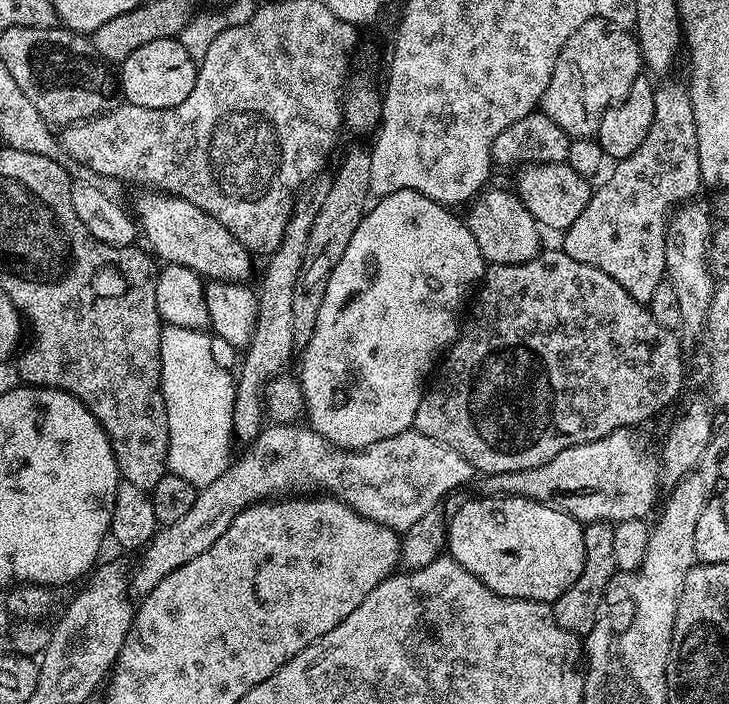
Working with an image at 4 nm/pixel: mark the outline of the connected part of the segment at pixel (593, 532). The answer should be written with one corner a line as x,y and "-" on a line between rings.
599,520
593,524
583,525
582,546
584,547
584,561
582,562
582,574
557,600
551,601
552,613
562,626
562,630
571,632
577,638
587,638
596,625
596,619
600,616
600,610
604,607
604,595
606,586
617,574
614,562
614,530
612,524
606,520

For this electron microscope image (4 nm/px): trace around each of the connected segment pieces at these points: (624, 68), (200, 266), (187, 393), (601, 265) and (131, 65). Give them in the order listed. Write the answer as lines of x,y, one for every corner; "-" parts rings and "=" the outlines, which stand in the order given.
594,19
582,22
574,34
570,34
570,42
562,46
558,54
558,62
554,62
554,70
550,74
550,86
546,86
546,94
540,99
539,107
544,115
549,116
562,130
566,130
572,138
595,137
602,114
613,104
619,104
626,98
630,86
642,75
640,47
635,35
627,28
611,24
609,20
=
155,190
141,193
136,200
134,216
143,239
144,236
148,239
147,247
161,261
186,267
208,280
229,280
239,284
249,279
253,253
244,248
242,242
238,242
222,222
218,222
218,218
206,214
206,210
194,206
194,202
186,202
177,196
165,196
=
167,325
160,333
160,389
166,402
166,418
170,430
168,471
192,483
198,490
210,486
214,478
223,474
234,456
232,423
236,380
229,369
214,362
210,350
211,340
212,336
207,331
184,329
176,325
=
664,84
656,88
654,122
650,122
650,130
642,146
638,146
638,150
634,150
634,154
624,160
615,161
616,169
603,177
604,185
593,191
590,202
586,202
586,210
582,210
582,214
578,214
571,226
562,232
562,251
578,262
586,262
586,266
602,270
602,274
610,274
610,278
614,278
614,282
618,282
618,286
622,286
622,290
630,294
630,298
643,305
647,305
648,300
654,298
654,290
658,290
658,286
666,279
664,267
669,216
677,206
691,201
695,197
692,195
702,188
694,110
687,87
680,84
=
158,38
146,46
138,46
130,58
118,65
118,88
123,99
134,106
146,106
150,110
173,108
190,98
197,67
197,61
192,60
179,39

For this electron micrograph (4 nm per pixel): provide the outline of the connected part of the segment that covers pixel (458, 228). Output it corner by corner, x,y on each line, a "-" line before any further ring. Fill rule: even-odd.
398,190
389,196
379,197
365,212
358,230
354,230
354,238
350,238
350,246
346,246
346,254
342,254
338,266
334,266
334,274
330,274
330,282
326,282
326,298
322,298
322,310
318,310
316,329
310,342
302,348
304,357
300,360
298,379
304,395
307,423
335,448
369,448
374,446
374,442
382,442
386,438
394,438
394,434
409,431
414,422
414,414
418,414
418,402
424,397
426,381
429,379
428,371
431,370
432,363
434,368
460,335
462,320
461,317
456,317
456,308
463,306
464,299
466,304
470,293
484,279
486,263
467,223
461,217
459,220
452,212
455,211
451,207
434,202
426,198
426,194
418,194
414,190

